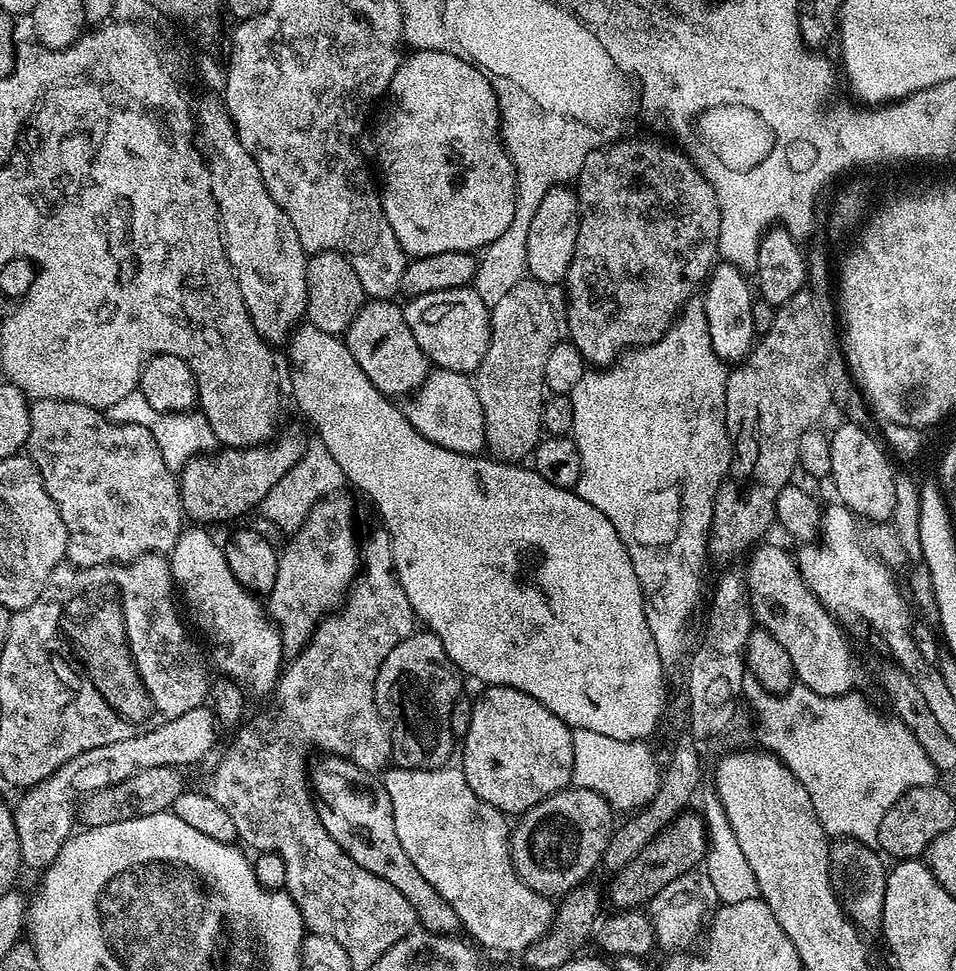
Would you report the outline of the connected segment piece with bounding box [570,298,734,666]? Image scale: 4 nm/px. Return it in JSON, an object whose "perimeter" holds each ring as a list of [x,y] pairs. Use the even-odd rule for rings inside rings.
{"perimeter":[[[693,298],[684,306],[683,312],[677,316],[668,332],[660,340],[646,344],[643,348],[634,348],[624,353],[615,364],[603,370],[585,371],[582,378],[578,378],[578,386],[570,393],[574,406],[574,426],[571,438],[578,446],[578,454],[582,458],[582,474],[578,478],[574,489],[576,495],[581,496],[594,510],[602,510],[606,518],[618,530],[618,538],[626,546],[630,554],[630,562],[634,562],[634,574],[638,574],[638,582],[644,591],[644,613],[646,622],[650,626],[650,634],[654,634],[654,646],[658,646],[660,660],[665,666],[672,666],[686,656],[688,644],[688,623],[700,604],[700,595],[704,592],[704,563],[709,563],[708,537],[712,531],[712,504],[728,474],[728,468],[734,459],[734,440],[728,435],[726,422],[726,382],[728,381],[729,365],[714,354],[714,346],[710,342],[710,330],[706,322],[703,299]]]}

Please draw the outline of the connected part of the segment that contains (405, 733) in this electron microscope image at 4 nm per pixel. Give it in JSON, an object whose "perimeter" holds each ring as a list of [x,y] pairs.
{"perimeter":[[[413,631],[411,636],[400,640],[382,662],[374,686],[374,698],[380,711],[380,717],[388,725],[392,735],[392,760],[395,767],[413,768],[416,771],[434,771],[445,767],[452,756],[454,737],[450,730],[450,710],[455,701],[461,699],[461,673],[449,656],[444,655],[444,647],[433,632]]]}

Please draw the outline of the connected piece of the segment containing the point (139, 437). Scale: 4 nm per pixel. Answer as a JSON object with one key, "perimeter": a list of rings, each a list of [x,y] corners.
{"perimeter":[[[37,399],[30,408],[30,426],[28,442],[26,445],[27,455],[31,456],[34,463],[40,467],[40,477],[44,483],[46,494],[58,506],[58,514],[62,514],[62,522],[66,522],[66,534],[68,535],[68,554],[66,557],[69,565],[77,569],[97,568],[100,564],[115,564],[117,562],[128,564],[140,556],[149,554],[168,554],[178,542],[182,529],[185,527],[186,513],[180,502],[180,486],[173,469],[166,466],[162,458],[162,452],[158,450],[158,444],[146,430],[146,426],[137,424],[113,424],[103,411],[91,408],[88,405],[79,404],[76,401],[43,400]]]}

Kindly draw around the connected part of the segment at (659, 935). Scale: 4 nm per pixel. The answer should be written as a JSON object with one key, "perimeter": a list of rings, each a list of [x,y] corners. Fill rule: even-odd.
{"perimeter":[[[700,870],[684,872],[667,881],[665,888],[657,887],[646,905],[646,915],[656,931],[657,945],[662,949],[683,951],[691,949],[696,939],[701,939],[706,921],[720,904],[718,894],[714,894],[714,882]]]}

